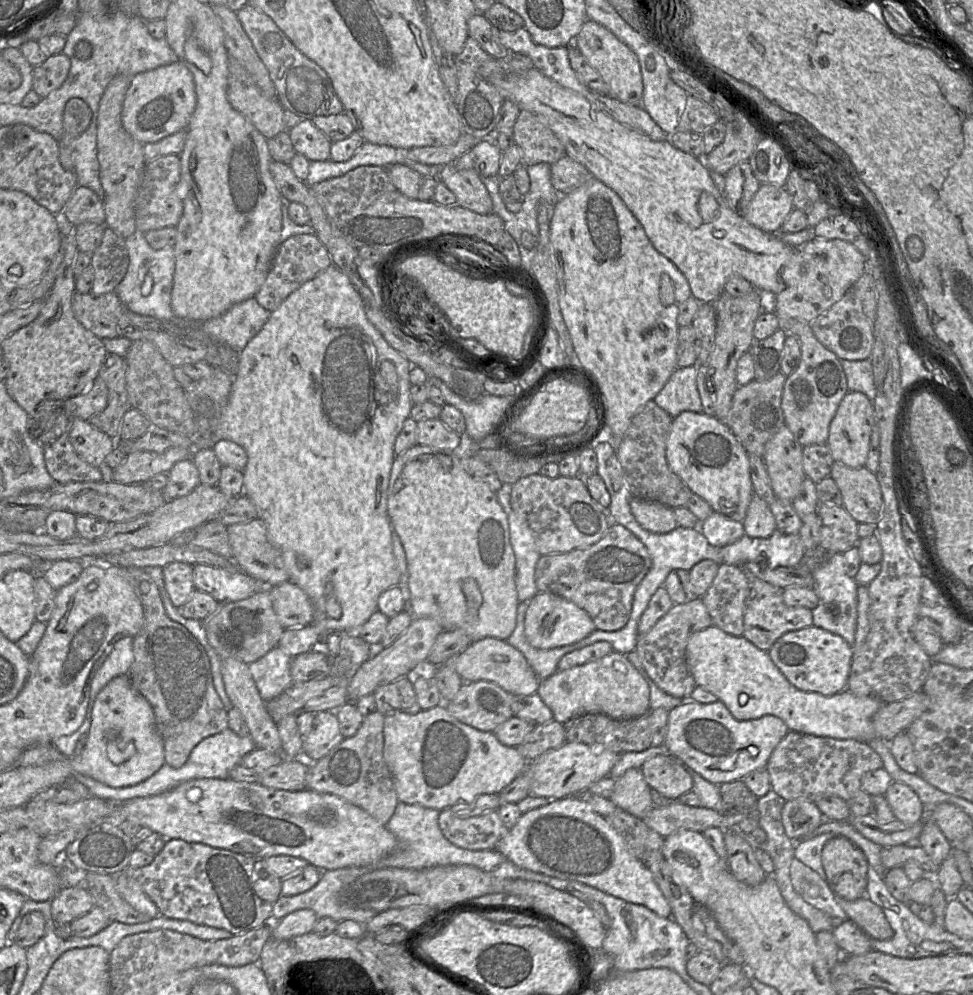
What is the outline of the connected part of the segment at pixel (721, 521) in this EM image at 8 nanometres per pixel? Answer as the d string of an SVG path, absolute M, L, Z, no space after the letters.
M714 511L708 518L700 521L699 529L709 544L717 548L733 544L745 535L741 521L728 519Z

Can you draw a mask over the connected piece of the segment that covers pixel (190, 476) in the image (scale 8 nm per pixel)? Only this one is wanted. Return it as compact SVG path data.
M193 459L177 462L168 472L168 482L162 489L166 500L183 497L192 492L200 484L198 469Z

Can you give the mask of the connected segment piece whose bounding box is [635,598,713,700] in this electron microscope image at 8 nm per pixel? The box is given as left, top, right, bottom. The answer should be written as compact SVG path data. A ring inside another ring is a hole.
M694 598L684 604L674 604L647 633L638 636L635 651L648 676L662 691L676 698L690 700L697 685L686 662L687 643L691 635L711 625L711 617L702 599Z

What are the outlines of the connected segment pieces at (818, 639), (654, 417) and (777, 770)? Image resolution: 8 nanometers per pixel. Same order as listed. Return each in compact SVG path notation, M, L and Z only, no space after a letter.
M810 626L782 635L770 648L768 654L797 689L832 696L846 689L853 656L852 647L839 635L825 629Z
M654 400L647 402L633 416L623 438L616 442L616 456L633 497L658 502L674 509L685 506L694 493L670 469L667 462L666 444L673 419Z
M789 731L788 734L779 742L779 744L775 747L771 756L769 757L767 767L766 767L769 773L771 789L786 801L796 800L796 799L814 801L820 795L835 795L840 797L846 802L852 799L859 790L862 790L861 778L863 774L880 768L883 768L883 762L881 760L881 757L868 745L868 743L864 743L854 739L842 740L842 739L834 739L829 737L819 737L819 736L799 733L795 731Z

